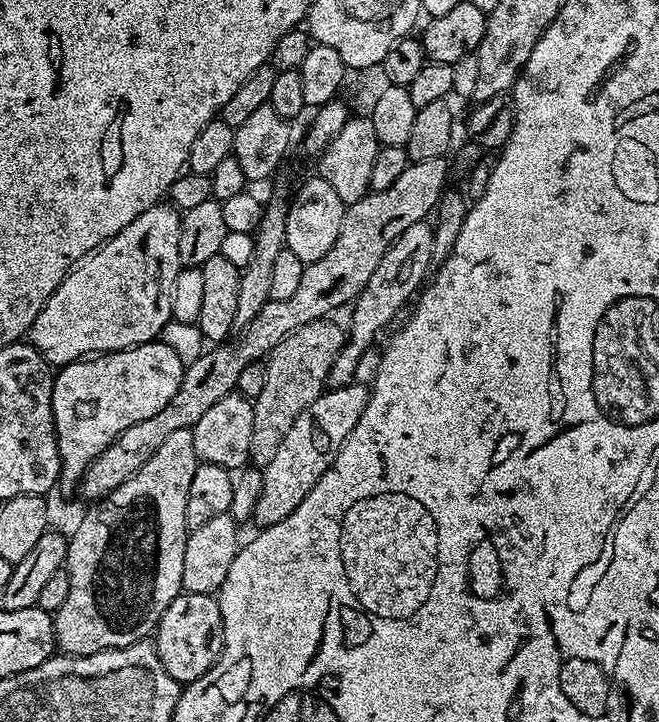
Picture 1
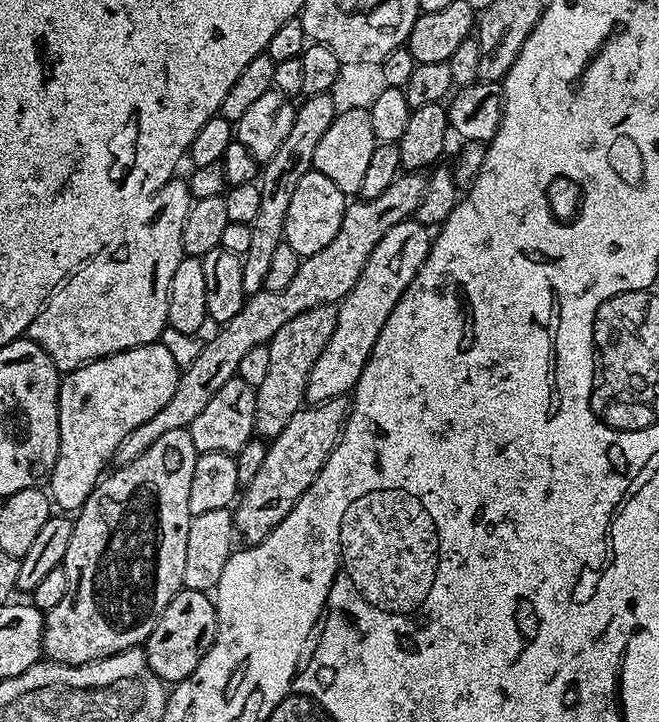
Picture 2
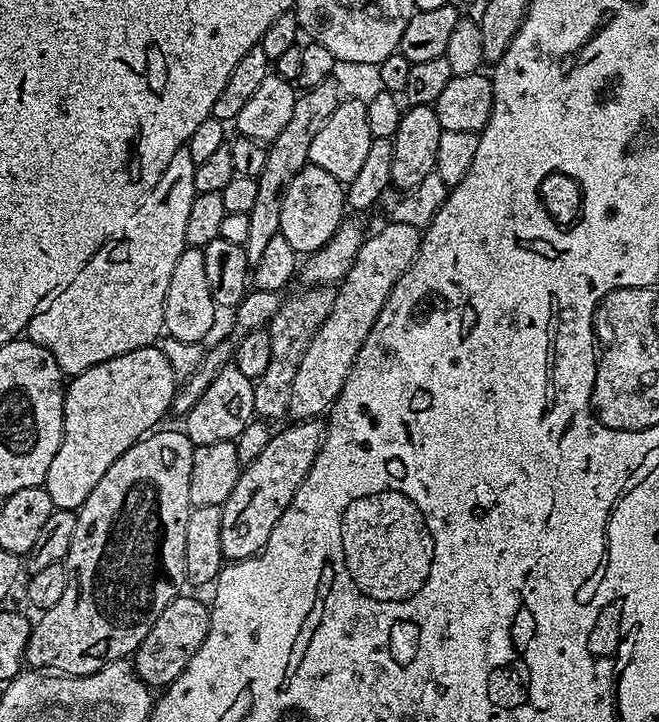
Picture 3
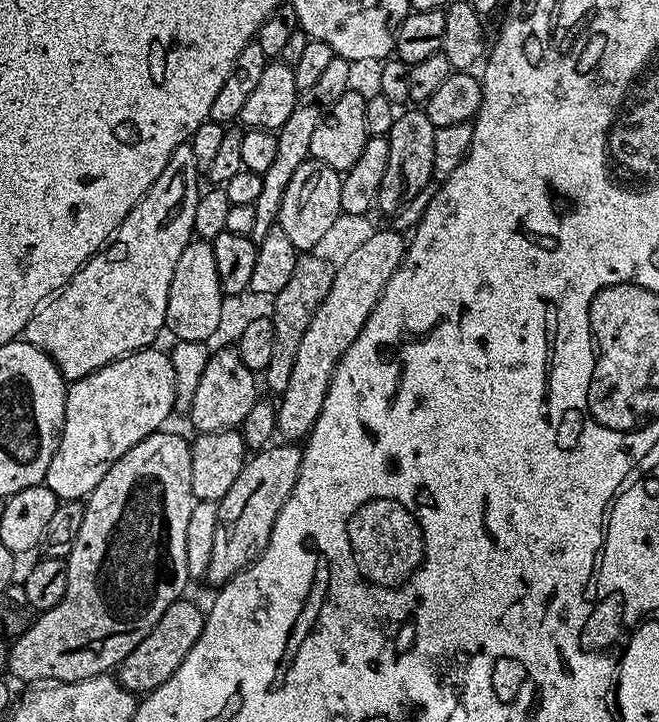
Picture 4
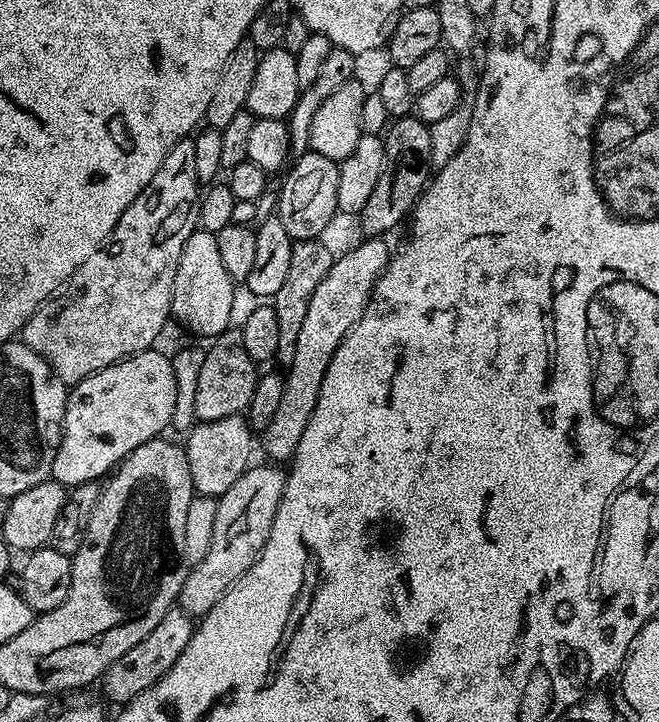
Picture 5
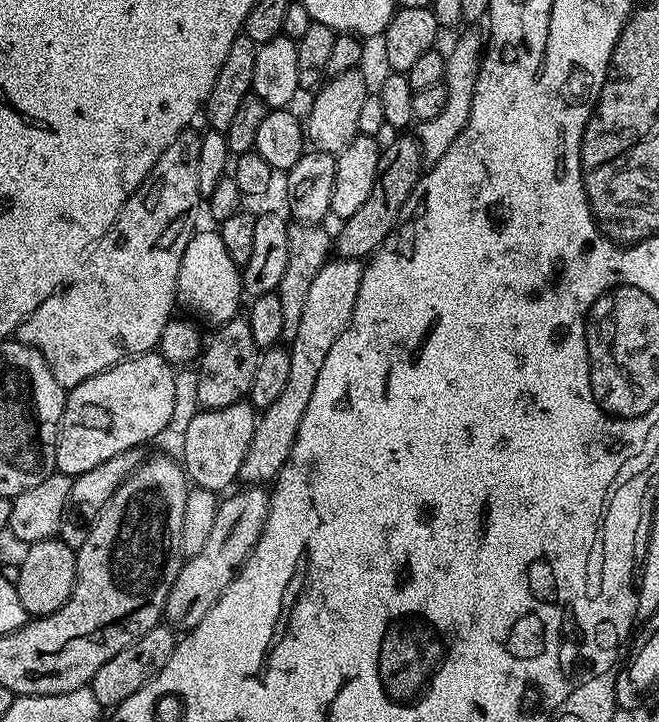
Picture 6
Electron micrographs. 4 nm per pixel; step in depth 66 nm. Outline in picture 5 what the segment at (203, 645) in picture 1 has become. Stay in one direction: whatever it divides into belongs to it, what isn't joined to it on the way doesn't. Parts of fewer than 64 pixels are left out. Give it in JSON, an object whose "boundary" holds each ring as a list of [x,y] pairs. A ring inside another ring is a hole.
{"boundary":[[[173,606],[162,618],[162,622],[154,626],[153,632],[148,637],[138,642],[136,646],[131,646],[126,654],[104,672],[102,685],[104,684],[105,694],[116,703],[116,706],[123,706],[138,694],[142,694],[142,690],[150,690],[150,686],[161,680],[170,670],[170,666],[174,666],[174,662],[178,662],[178,654],[186,650],[186,642],[190,642],[193,631],[193,617],[187,616],[183,608]]]}

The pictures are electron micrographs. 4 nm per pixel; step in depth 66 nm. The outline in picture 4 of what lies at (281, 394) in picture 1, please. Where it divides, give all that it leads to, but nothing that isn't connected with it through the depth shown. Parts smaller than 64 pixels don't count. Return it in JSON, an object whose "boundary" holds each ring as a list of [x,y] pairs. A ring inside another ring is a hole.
{"boundary":[[[304,254],[294,266],[294,274],[290,274],[290,282],[282,286],[282,290],[271,301],[270,319],[274,326],[274,358],[270,358],[270,366],[262,374],[262,380],[268,383],[273,394],[286,390],[290,382],[290,370],[294,370],[294,354],[298,354],[298,342],[302,342],[302,334],[306,334],[306,326],[310,326],[310,318],[322,306],[326,294],[330,294],[330,286],[336,277],[337,265],[316,256],[320,254]]]}

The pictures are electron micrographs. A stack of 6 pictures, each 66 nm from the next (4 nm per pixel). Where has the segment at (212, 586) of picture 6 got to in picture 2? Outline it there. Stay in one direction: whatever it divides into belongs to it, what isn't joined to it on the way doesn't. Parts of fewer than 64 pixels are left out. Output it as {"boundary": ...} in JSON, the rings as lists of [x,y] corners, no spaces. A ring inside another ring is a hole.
{"boundary":[[[348,396],[330,398],[321,404],[302,406],[286,422],[286,430],[278,434],[268,444],[266,459],[262,467],[250,483],[243,485],[234,505],[232,523],[237,537],[244,539],[245,545],[260,544],[266,534],[294,510],[298,498],[306,494],[306,490],[318,478],[326,458],[340,441],[340,431],[344,429],[344,421],[348,419],[350,400]]]}

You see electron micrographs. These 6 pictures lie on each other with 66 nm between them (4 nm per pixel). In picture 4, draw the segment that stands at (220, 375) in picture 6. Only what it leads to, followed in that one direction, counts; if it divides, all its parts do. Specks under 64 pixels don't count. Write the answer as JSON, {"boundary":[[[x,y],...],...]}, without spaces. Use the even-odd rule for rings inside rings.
{"boundary":[[[235,347],[215,349],[211,353],[206,368],[198,381],[198,388],[194,393],[193,404],[187,412],[187,419],[192,419],[197,433],[202,432],[230,432],[239,429],[241,422],[250,414],[256,405],[257,373],[249,370],[237,354]]]}

